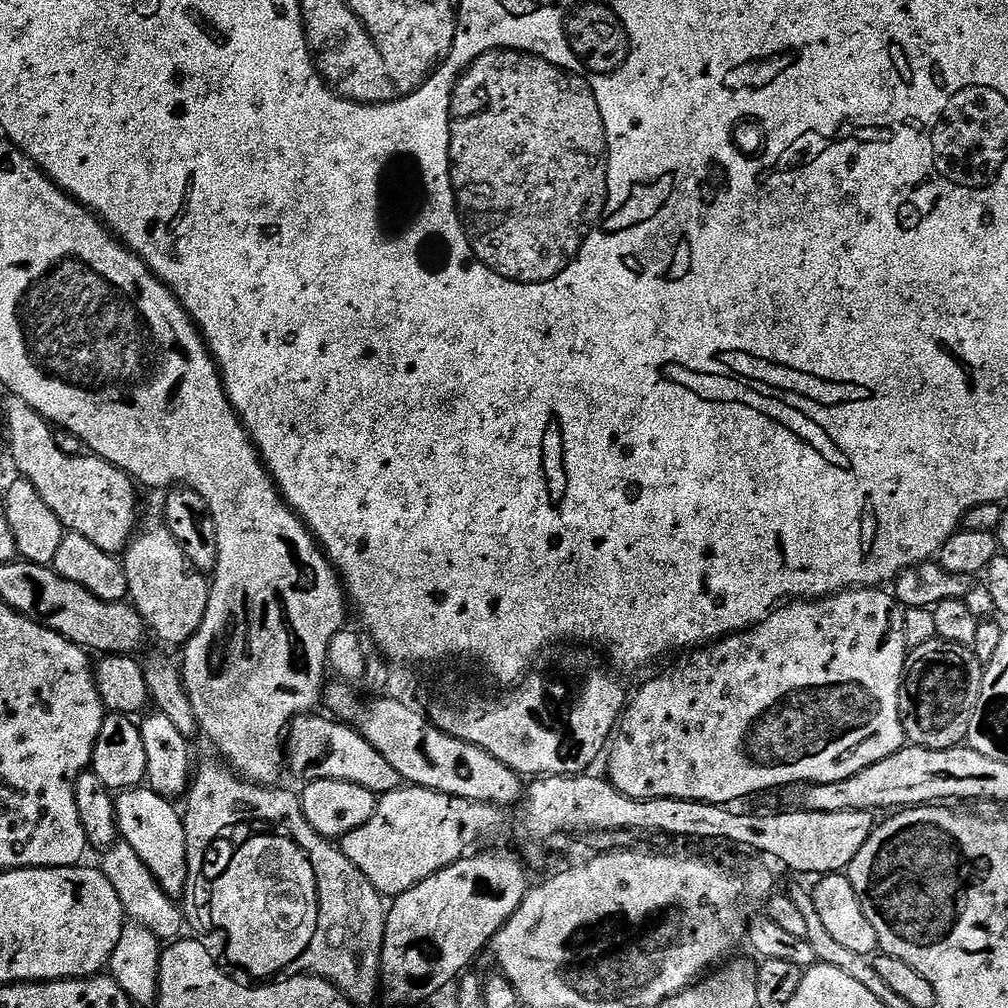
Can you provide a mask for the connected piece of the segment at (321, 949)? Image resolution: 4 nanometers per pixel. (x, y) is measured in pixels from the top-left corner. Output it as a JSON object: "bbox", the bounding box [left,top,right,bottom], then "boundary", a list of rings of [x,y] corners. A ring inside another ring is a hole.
{"bbox":[256,805,385,1005],"boundary":[[[301,805],[292,808],[294,810],[268,810],[268,816],[258,816],[256,820],[284,822],[290,826],[292,834],[304,846],[320,884],[322,904],[316,908],[314,942],[308,950],[312,960],[296,960],[296,976],[321,976],[323,980],[335,984],[353,1005],[368,1004],[375,998],[376,988],[378,992],[382,984],[380,959],[384,945],[385,897],[368,881],[366,874],[362,874],[362,870],[358,870],[358,866],[354,866],[354,862],[340,852],[335,843],[316,835],[314,826],[306,822]]]}

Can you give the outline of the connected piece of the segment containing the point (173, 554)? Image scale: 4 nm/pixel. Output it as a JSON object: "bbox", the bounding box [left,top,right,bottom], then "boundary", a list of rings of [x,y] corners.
{"bbox":[122,522,210,644],"boundary":[[[160,522],[145,532],[137,531],[122,553],[122,563],[130,603],[148,625],[151,635],[164,644],[187,644],[202,626],[210,584],[205,573],[192,567],[174,534]]]}

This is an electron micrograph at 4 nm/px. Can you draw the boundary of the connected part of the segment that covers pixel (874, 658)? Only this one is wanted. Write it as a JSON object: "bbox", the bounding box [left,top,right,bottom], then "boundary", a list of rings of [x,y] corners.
{"bbox":[607,586,910,806],"boundary":[[[880,586],[871,588],[846,588],[842,592],[837,592],[830,596],[819,598],[800,598],[795,602],[785,603],[768,613],[765,620],[759,624],[753,624],[752,627],[744,629],[742,632],[734,632],[731,636],[725,636],[718,640],[705,643],[703,646],[697,646],[681,658],[677,664],[672,664],[665,670],[661,676],[656,676],[653,680],[648,680],[636,692],[636,697],[627,701],[626,707],[614,729],[614,735],[610,740],[610,747],[607,749],[608,773],[607,779],[622,794],[626,794],[635,800],[653,800],[654,798],[678,798],[679,800],[701,800],[711,804],[723,804],[725,806],[735,805],[735,800],[744,800],[747,796],[752,796],[755,792],[764,792],[767,788],[787,789],[793,784],[829,784],[830,782],[842,782],[854,774],[861,772],[866,766],[874,766],[874,762],[882,762],[882,758],[890,758],[899,748],[905,747],[906,737],[904,727],[902,726],[902,709],[900,709],[900,700],[902,704],[902,689],[904,687],[904,663],[908,661],[910,647],[907,644],[906,634],[904,633],[904,611],[898,603],[895,595],[891,591],[885,590]]]}

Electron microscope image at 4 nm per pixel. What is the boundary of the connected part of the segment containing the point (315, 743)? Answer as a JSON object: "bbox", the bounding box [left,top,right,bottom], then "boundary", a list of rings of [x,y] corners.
{"bbox":[286,714,402,794],"boundary":[[[305,714],[297,716],[288,725],[286,733],[286,764],[298,775],[310,780],[337,780],[350,782],[354,786],[362,786],[366,790],[377,794],[392,792],[401,787],[402,779],[398,771],[394,770],[386,760],[363,737],[363,734],[351,724],[343,723],[331,715],[316,716]]]}

